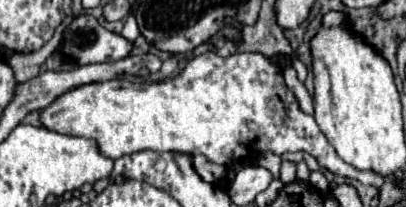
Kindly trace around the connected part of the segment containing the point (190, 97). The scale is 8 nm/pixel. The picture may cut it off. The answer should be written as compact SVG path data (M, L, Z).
M208 51L204 55L190 59L182 75L162 83L136 83L126 79L112 79L102 83L80 85L56 97L48 107L44 107L40 111L40 123L42 127L56 133L94 139L100 153L108 159L118 159L136 151L152 149L152 151L184 151L192 155L198 153L212 163L232 165L238 159L246 159L248 155L254 157L264 151L272 151L276 155L282 155L286 151L306 151L314 155L322 167L326 167L336 175L358 179L360 183L374 187L384 185L384 177L376 175L376 171L356 171L356 167L344 163L338 157L334 147L328 143L328 139L316 125L314 117L298 109L298 103L294 95L288 91L278 67L260 53L234 53L224 59L214 51Z

